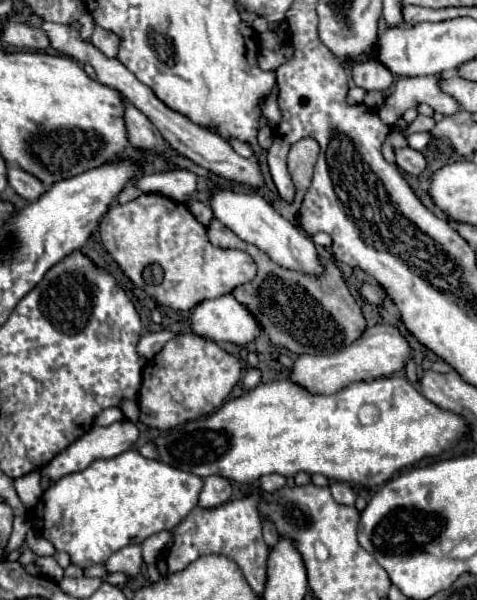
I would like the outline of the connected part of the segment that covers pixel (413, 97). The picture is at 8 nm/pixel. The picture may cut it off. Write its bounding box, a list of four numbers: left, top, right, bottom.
[378,75,460,125]

